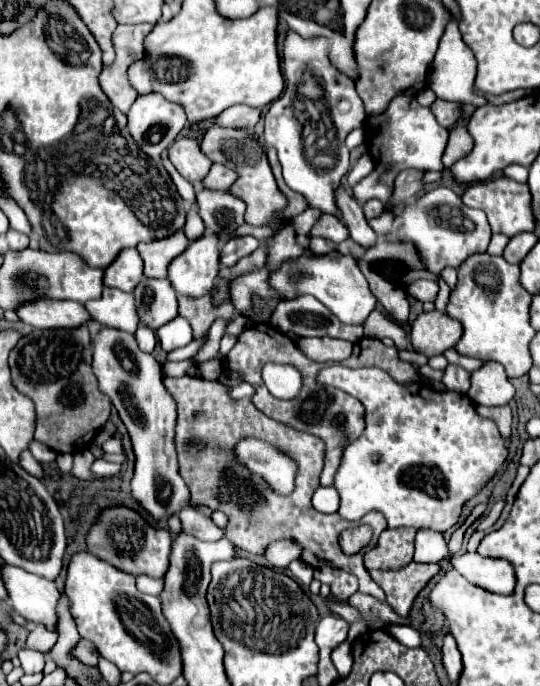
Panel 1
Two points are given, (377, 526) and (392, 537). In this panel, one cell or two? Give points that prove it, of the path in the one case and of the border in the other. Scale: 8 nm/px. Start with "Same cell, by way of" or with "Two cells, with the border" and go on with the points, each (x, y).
Two cells, with the border (369, 549), (372, 549), (373, 547), (376, 547), (378, 545), (380, 534), (387, 527)

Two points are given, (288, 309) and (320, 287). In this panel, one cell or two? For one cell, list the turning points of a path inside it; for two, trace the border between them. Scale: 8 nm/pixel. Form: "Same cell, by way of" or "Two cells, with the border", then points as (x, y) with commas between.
Two cells, with the border (281, 299), (294, 299), (298, 296), (312, 295), (324, 304), (326, 308), (329, 308), (332, 314), (338, 317), (340, 322), (356, 326), (363, 325)

